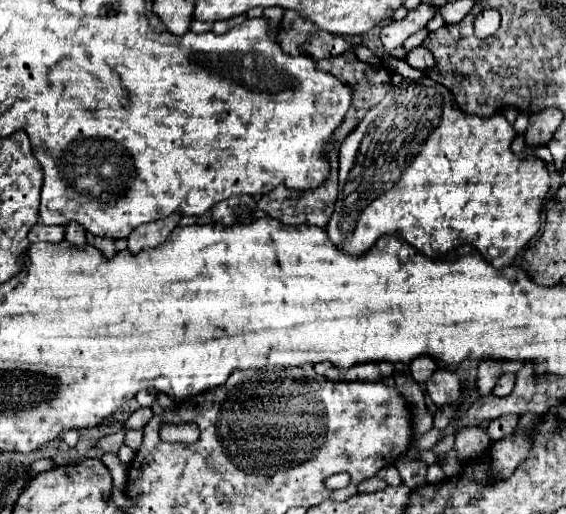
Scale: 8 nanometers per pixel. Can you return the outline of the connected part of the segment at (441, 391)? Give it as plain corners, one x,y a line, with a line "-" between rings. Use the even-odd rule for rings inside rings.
437,370
431,376
431,382
427,382
429,398
441,408
441,406
459,406
463,400
459,394
459,378
451,370

